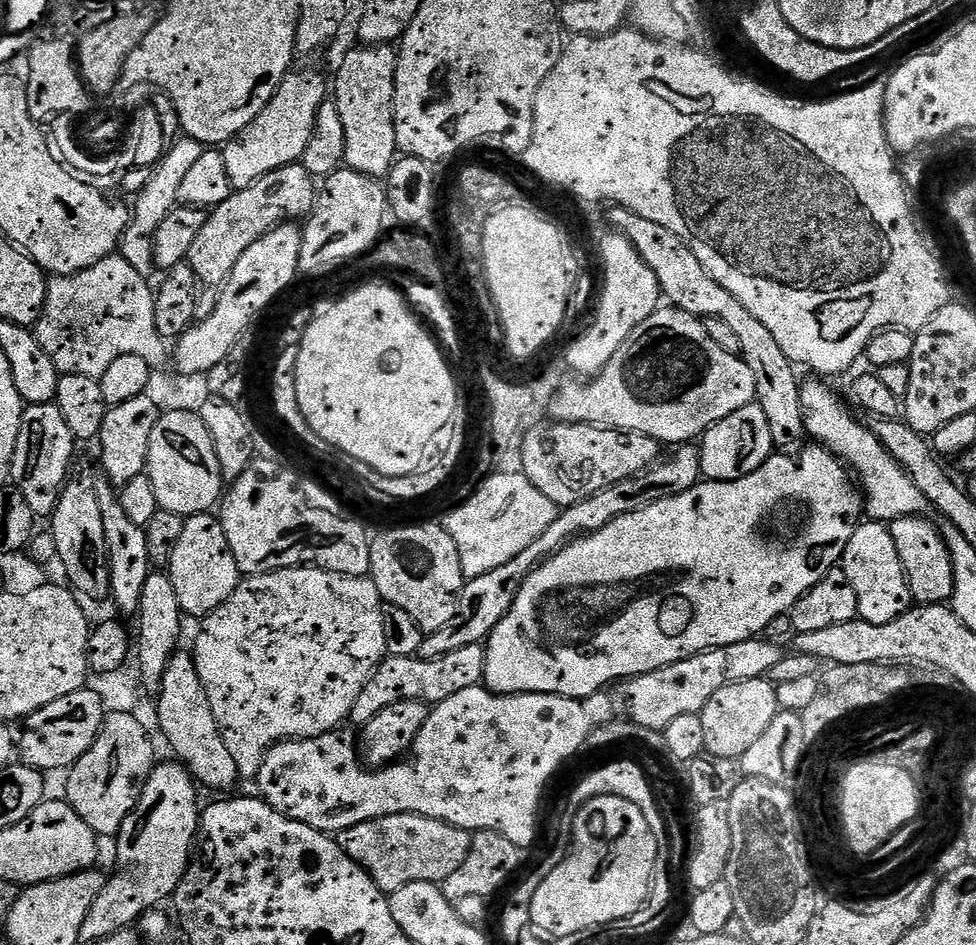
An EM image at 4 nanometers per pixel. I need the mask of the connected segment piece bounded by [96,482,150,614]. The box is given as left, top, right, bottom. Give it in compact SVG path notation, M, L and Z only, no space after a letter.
M97 483L98 510L102 510L102 530L106 530L106 550L110 558L110 593L111 603L116 603L124 612L139 613L142 586L146 586L146 578L150 571L148 551L146 550L146 534L131 518L126 518L126 510L122 510L119 491L111 483Z

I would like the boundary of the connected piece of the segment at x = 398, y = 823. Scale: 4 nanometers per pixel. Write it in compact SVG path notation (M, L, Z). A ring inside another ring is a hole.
M403 812L358 822L358 826L339 833L338 843L349 858L368 871L384 893L391 894L402 890L402 886L410 886L410 882L443 885L444 880L466 862L472 838L473 833L464 828L422 814Z

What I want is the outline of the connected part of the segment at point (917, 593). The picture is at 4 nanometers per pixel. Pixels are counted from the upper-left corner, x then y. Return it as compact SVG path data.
M907 516L891 521L890 524L894 547L898 549L898 558L902 558L902 570L908 579L908 589L913 601L920 606L951 601L954 590L954 570L950 566L950 554L946 550L946 542L940 536L939 527L930 521L931 519L922 516Z

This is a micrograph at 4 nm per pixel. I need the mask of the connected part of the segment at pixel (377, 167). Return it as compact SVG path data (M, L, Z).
M387 44L359 46L344 56L336 72L334 99L346 133L344 162L358 174L383 181L398 159L394 134L394 90L396 89L395 47Z

